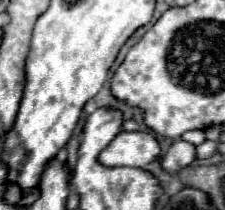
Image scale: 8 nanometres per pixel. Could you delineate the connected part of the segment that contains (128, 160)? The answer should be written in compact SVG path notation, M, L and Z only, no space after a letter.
M120 132L100 154L104 166L146 166L160 156L160 144L148 132Z

